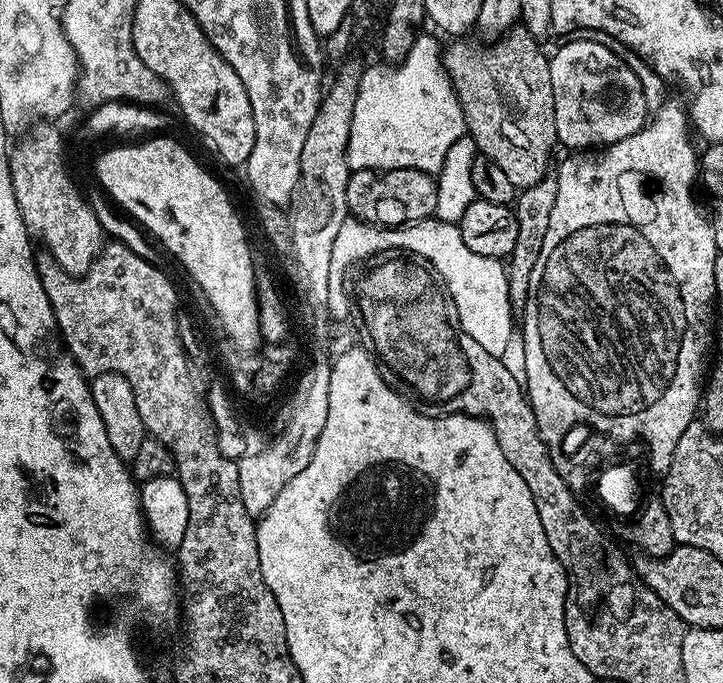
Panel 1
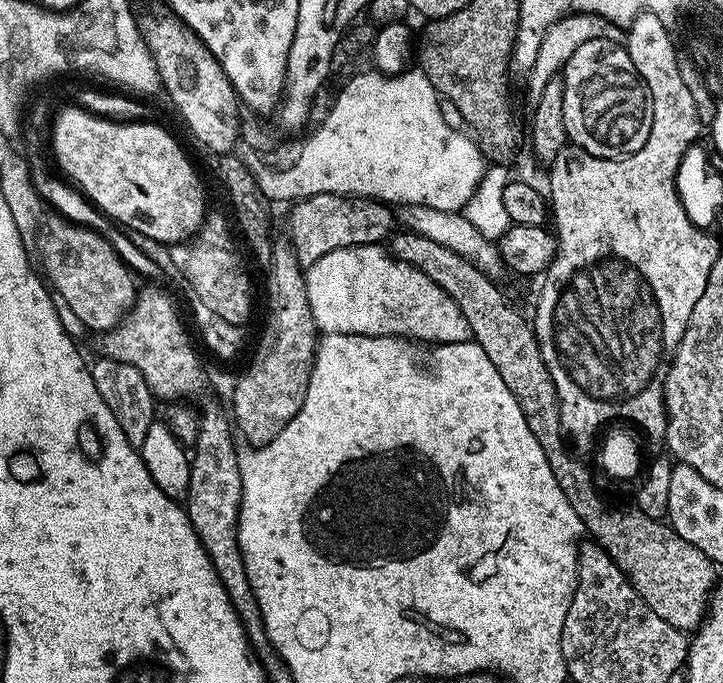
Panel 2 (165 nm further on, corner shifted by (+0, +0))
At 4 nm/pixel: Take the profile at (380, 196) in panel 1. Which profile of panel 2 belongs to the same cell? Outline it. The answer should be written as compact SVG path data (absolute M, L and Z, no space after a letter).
M319 192L293 203L291 208L292 213L288 216L288 224L292 227L290 247L304 266L330 254L330 250L380 244L394 232L393 209L382 200L370 200L366 196L339 196L333 192Z

